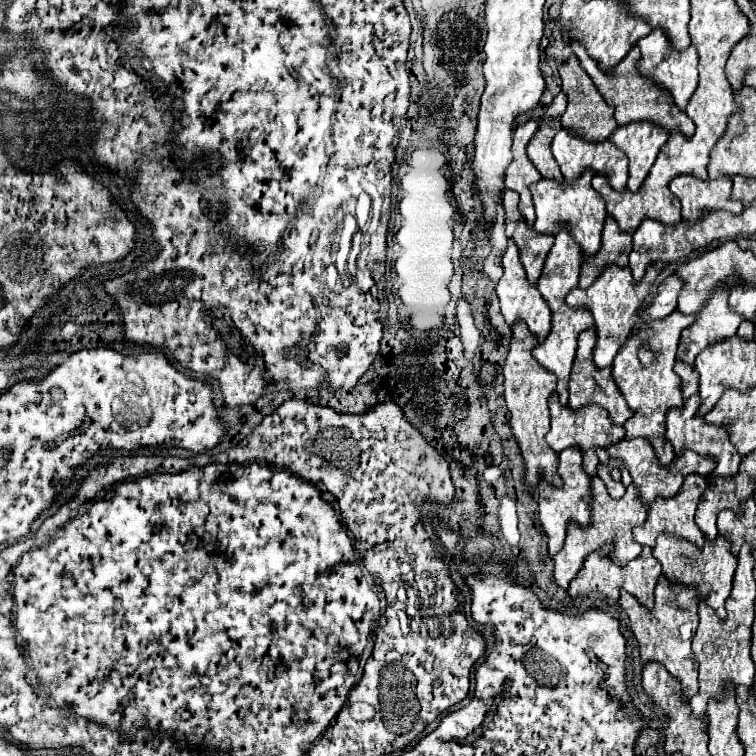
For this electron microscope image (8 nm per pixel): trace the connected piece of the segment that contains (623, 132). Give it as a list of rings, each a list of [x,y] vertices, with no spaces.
[[[631,122],[629,126],[619,126],[609,136],[609,140],[629,158],[627,188],[631,192],[639,190],[667,138],[669,134],[651,122]]]

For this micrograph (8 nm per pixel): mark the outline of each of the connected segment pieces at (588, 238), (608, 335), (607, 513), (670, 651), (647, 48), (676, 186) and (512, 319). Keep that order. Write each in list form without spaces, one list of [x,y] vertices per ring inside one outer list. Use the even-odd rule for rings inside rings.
[[[587,170],[577,182],[563,182],[561,186],[557,186],[557,182],[549,182],[543,178],[537,184],[529,186],[533,194],[535,214],[537,214],[533,230],[539,234],[555,234],[561,232],[561,228],[565,228],[571,234],[571,238],[581,246],[583,258],[591,258],[599,252],[601,232],[607,218],[605,202],[601,202],[599,194],[591,188],[591,178],[593,174],[589,174]]]
[[[655,262],[649,266],[647,274],[641,278],[641,282],[633,280],[631,270],[629,268],[619,268],[619,266],[607,266],[601,276],[595,280],[593,286],[589,286],[587,290],[581,288],[573,288],[571,294],[565,298],[567,306],[571,308],[585,308],[593,320],[595,320],[595,330],[597,330],[597,344],[593,348],[593,362],[597,368],[607,368],[613,364],[613,358],[617,356],[619,348],[627,342],[627,338],[631,336],[631,330],[635,328],[635,320],[645,304],[645,298],[651,292],[651,286],[655,282],[655,278],[659,276],[661,262]]]
[[[591,478],[591,486],[593,486],[593,526],[589,526],[589,530],[581,530],[581,526],[569,526],[569,536],[565,538],[565,544],[561,548],[561,552],[555,554],[553,564],[555,564],[555,582],[557,586],[561,586],[563,590],[569,588],[569,582],[579,574],[579,570],[583,568],[583,562],[587,558],[587,554],[601,550],[605,544],[613,542],[613,552],[609,552],[607,556],[619,564],[625,566],[627,562],[635,560],[637,556],[641,556],[641,546],[633,540],[633,528],[641,526],[647,518],[645,508],[641,506],[641,502],[637,502],[637,490],[631,484],[625,492],[623,498],[613,500],[607,494],[607,488],[603,484],[601,478]]]
[[[661,576],[659,582],[657,582],[657,588],[655,588],[655,608],[651,612],[647,612],[641,604],[637,604],[637,600],[629,592],[621,592],[621,598],[619,598],[619,606],[627,612],[629,626],[633,630],[637,642],[639,642],[641,664],[643,666],[649,664],[649,662],[663,664],[667,668],[667,672],[681,682],[681,696],[683,696],[685,704],[699,692],[697,660],[695,660],[691,649],[692,636],[699,620],[697,606],[695,606],[695,596],[697,596],[697,592],[693,588],[671,586]],[[687,630],[688,636],[687,633],[684,634]],[[689,631],[692,636],[689,636]]]
[[[653,30],[649,36],[641,38],[641,42],[637,42],[639,50],[641,50],[641,60],[637,62],[637,70],[643,78],[651,80],[653,84],[657,84],[661,90],[669,92],[673,98],[673,104],[679,110],[685,110],[691,94],[697,88],[697,52],[693,46],[689,46],[689,50],[677,52],[669,46],[669,40],[665,38],[665,34],[661,34],[661,30]]]
[[[677,176],[669,184],[671,192],[681,200],[683,222],[693,226],[711,210],[727,210],[731,214],[741,214],[745,208],[741,202],[729,200],[731,180],[699,180],[693,176]]]
[[[509,240],[509,246],[503,254],[503,276],[497,284],[497,296],[499,296],[499,302],[501,302],[501,314],[507,322],[509,328],[513,328],[517,322],[525,322],[529,332],[537,338],[537,342],[541,344],[545,340],[545,336],[549,334],[551,330],[551,310],[549,306],[545,306],[545,300],[541,298],[539,290],[535,286],[529,286],[527,278],[525,278],[525,270],[523,270],[523,264],[519,260],[519,250],[515,246],[513,240]]]

